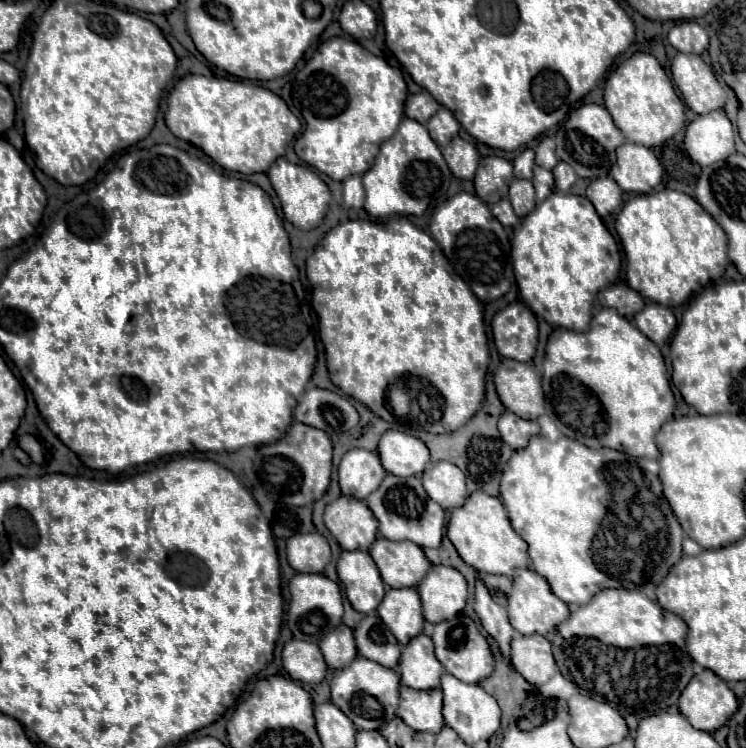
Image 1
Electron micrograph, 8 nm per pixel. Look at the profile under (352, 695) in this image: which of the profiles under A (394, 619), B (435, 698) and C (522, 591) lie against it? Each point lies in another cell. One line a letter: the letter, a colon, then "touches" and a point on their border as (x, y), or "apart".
A: apart
B: touches (399, 700)
C: apart

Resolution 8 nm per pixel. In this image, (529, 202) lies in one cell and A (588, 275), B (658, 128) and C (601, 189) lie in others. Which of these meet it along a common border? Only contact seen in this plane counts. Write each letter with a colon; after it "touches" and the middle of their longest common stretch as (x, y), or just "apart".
A: touches (530, 211)
B: apart
C: apart

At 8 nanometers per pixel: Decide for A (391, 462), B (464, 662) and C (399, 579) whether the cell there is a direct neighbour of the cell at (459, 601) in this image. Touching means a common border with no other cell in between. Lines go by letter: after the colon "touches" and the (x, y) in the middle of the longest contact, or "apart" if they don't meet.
A: apart
B: touches (447, 620)
C: touches (424, 576)

